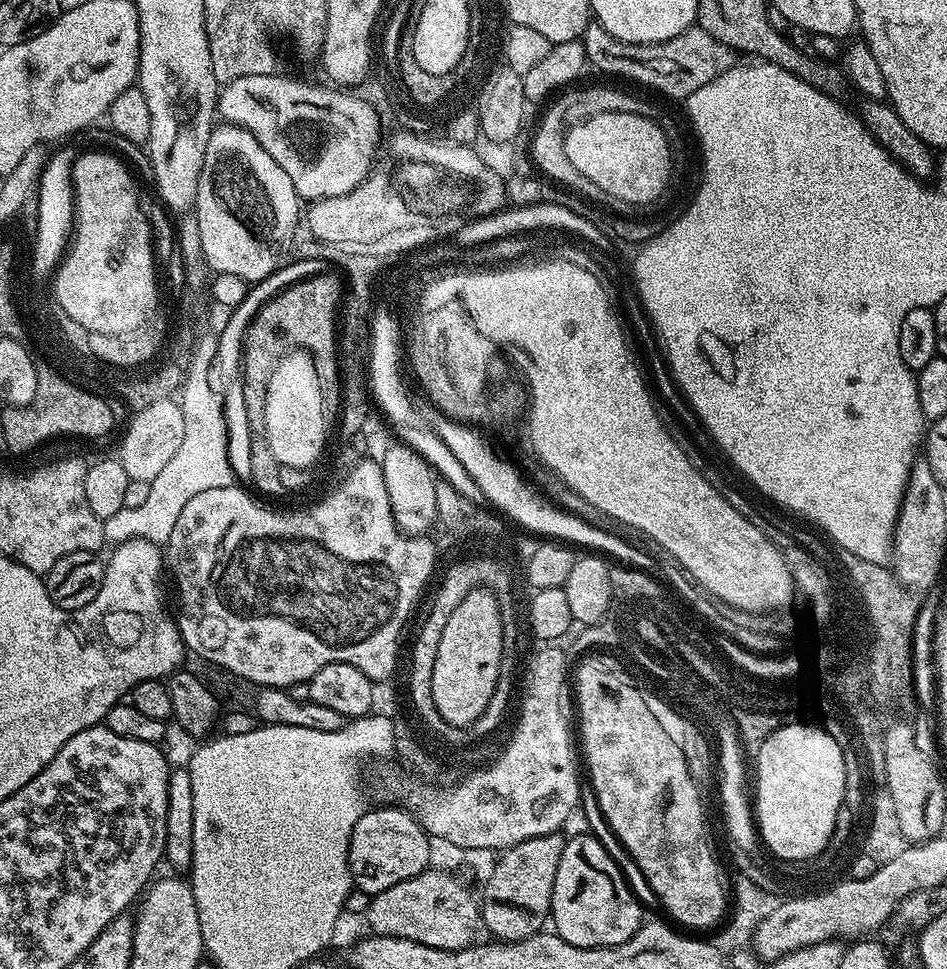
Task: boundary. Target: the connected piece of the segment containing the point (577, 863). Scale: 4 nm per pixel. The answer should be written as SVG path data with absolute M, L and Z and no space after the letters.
M586 834L586 836L576 836L565 843L562 858L558 862L558 874L554 874L554 890L552 891L550 920L551 923L556 923L554 925L556 934L574 947L614 947L616 944L626 942L640 928L642 923L640 911L642 911L640 901L628 888L628 883L618 870L618 866L596 837Z

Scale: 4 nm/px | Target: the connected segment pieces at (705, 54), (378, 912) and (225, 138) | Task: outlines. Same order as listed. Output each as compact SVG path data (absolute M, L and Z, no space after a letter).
M590 22L582 37L587 63L606 74L622 76L644 86L654 88L672 98L686 100L695 90L735 67L738 56L732 48L718 42L698 26L687 28L682 34L666 42L654 44L624 43L606 29Z
M428 867L422 874L382 890L367 901L371 931L377 936L410 939L444 951L472 946L477 939L476 927L482 924L481 905L458 877L451 871Z
M217 123L212 129L210 138L206 142L206 154L202 158L202 174L198 182L198 190L196 191L196 203L194 205L194 216L198 220L198 233L201 234L201 254L203 263L213 268L213 273L237 275L247 282L257 282L266 279L273 271L279 268L285 259L284 251L292 244L292 239L296 236L296 227L302 224L302 201L298 193L294 190L294 182L290 182L290 178L286 175L286 170L282 170L282 166L278 166L278 162L274 162L274 158L270 158L270 154L266 154L266 150L262 150L262 146L258 142L258 138L254 138L254 134L250 134L245 128L240 128L237 124Z

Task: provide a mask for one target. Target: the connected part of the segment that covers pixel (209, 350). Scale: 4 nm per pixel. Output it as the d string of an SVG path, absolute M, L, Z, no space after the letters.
M204 336L199 342L193 343L180 399L185 416L182 446L150 483L150 495L143 506L125 507L118 514L104 520L104 538L109 545L115 546L127 540L148 540L151 544L167 545L174 530L174 522L178 522L178 514L182 514L190 498L195 498L205 490L233 487L234 477L230 458L227 457L227 428L223 418L223 403L209 385L209 371L216 341L215 337Z

